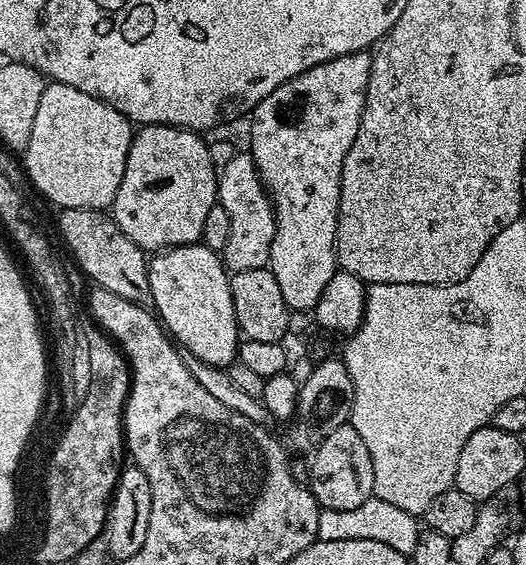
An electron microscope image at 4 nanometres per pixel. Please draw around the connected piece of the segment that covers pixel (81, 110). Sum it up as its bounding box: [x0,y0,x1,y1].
[22,82,133,212]

